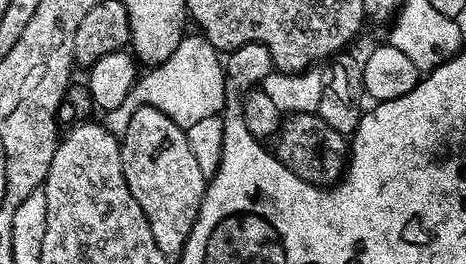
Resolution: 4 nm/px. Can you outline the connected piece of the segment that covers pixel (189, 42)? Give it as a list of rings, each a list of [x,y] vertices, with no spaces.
[[[184,33],[181,44],[177,44],[177,49],[173,56],[169,56],[169,60],[148,69],[148,74],[136,81],[135,87],[127,93],[127,98],[121,105],[106,111],[105,125],[108,132],[121,136],[125,128],[129,128],[129,120],[133,120],[133,112],[137,112],[137,108],[142,106],[165,112],[165,116],[169,116],[173,124],[184,128],[198,124],[205,120],[205,116],[216,116],[222,111],[225,101],[225,66],[220,51],[202,33],[191,33]]]

